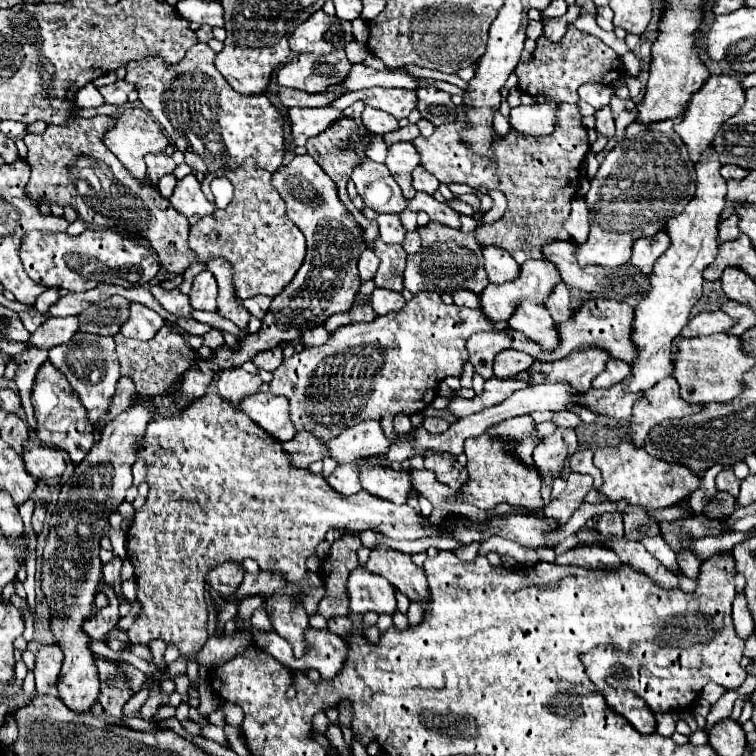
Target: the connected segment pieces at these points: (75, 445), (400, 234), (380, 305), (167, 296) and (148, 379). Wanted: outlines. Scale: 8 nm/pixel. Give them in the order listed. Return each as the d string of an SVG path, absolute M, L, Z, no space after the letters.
M45 362L37 372L37 378L31 390L31 404L37 420L37 430L35 430L37 438L45 444L67 450L73 464L79 464L95 442L93 426L91 422L87 422L87 410L83 410L79 396L75 394L75 390L71 390L71 384L63 376L63 372L59 372L51 362Z
M379 214L377 216L381 240L385 244L401 244L405 238L405 228L401 226L401 220L397 214Z
M375 288L373 290L371 306L379 316L395 312L395 310L401 310L405 304L407 304L407 300L399 292L391 292L391 290L383 290L383 288Z
M153 284L153 286L151 286L151 294L153 294L153 298L155 298L169 314L173 314L173 316L177 316L177 318L191 318L191 314L195 312L195 310L191 308L191 304L189 304L189 298L187 298L185 294L181 294L179 290L169 290L169 292L165 292L165 290L157 288L157 284Z
M163 326L153 340L129 340L121 334L115 336L117 354L121 362L121 376L127 376L135 382L137 392L143 396L169 396L175 392L183 374L195 364L197 354L187 346L187 340L169 326Z

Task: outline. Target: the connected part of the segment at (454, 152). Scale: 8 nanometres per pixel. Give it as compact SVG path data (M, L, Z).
M463 104L457 106L457 120L451 124L437 126L431 138L415 138L413 144L421 152L421 166L437 176L439 182L461 182L471 188L501 190L507 198L507 210L503 218L493 224L479 228L477 240L481 246L499 246L505 248L517 264L523 264L529 258L541 258L543 246L523 244L521 230L527 234L539 230L543 244L553 240L571 240L571 236L561 228L561 222L569 216L571 198L579 190L583 160L589 152L589 134L581 122L577 104L561 104L559 118L553 134L535 138L529 134L519 134L511 130L507 136L497 136L493 132L493 158L483 158L475 154L467 142L463 142Z

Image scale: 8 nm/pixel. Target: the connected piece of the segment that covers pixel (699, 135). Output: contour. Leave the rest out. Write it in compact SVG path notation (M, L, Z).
M713 74L709 80L691 96L691 102L687 104L683 122L675 124L677 134L683 138L687 150L691 152L691 160L699 162L699 154L713 142L719 126L727 122L733 114L741 110L745 102L745 90L741 86L741 80L735 74Z

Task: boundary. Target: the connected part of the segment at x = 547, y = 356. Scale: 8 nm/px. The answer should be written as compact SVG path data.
M591 298L591 300L585 300L583 306L577 310L577 316L571 320L571 322L565 322L561 326L557 326L559 330L559 336L563 340L563 344L553 350L553 352L545 352L541 350L539 344L531 342L527 336L515 332L513 334L513 348L517 350L523 350L527 354L531 354L535 360L541 360L541 362L551 362L551 360L561 360L565 358L567 354L571 354L575 348L581 348L585 344L595 344L595 346L601 346L605 350L609 350L609 354L613 358L619 358L627 364L631 364L635 360L635 346L631 346L631 318L635 314L635 308L629 306L627 302L623 300L613 300L613 298Z

